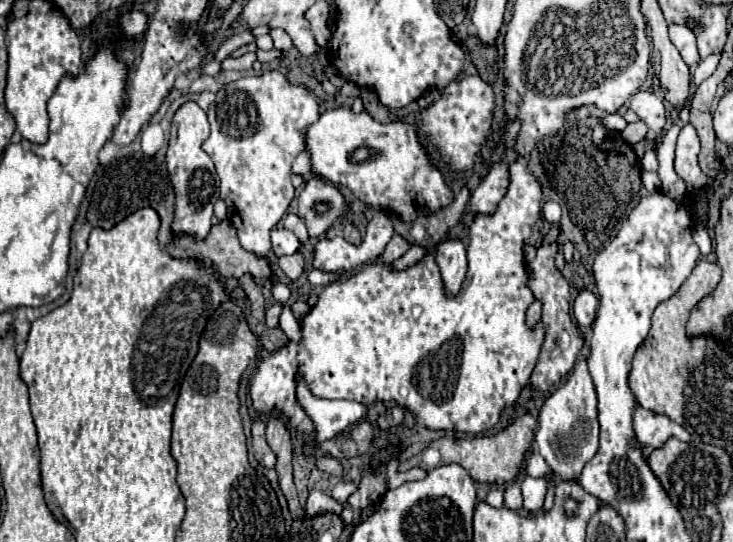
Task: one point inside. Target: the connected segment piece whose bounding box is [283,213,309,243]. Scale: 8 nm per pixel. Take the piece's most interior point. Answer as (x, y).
(295, 224)

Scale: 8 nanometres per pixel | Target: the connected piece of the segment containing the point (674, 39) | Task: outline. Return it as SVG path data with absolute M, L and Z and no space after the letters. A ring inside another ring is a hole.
M669 25L669 33L671 33L671 43L677 47L677 51L681 53L683 61L687 65L695 65L701 61L699 53L697 53L697 43L695 43L695 35L689 27L685 25Z

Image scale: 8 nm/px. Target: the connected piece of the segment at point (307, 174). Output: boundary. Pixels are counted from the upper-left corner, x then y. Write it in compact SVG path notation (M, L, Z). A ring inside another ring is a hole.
M301 151L301 153L299 153L299 157L297 157L295 163L293 163L291 173L299 173L299 175L303 175L305 179L311 179L311 177L313 177L313 173L311 173L311 157L307 157L307 151Z

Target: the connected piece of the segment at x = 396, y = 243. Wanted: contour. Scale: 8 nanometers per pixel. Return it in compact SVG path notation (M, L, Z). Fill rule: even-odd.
M393 235L391 241L387 243L383 255L381 255L381 261L383 261L385 265L391 265L391 263L393 263L395 259L399 259L407 249L409 249L409 243L407 243L401 235Z

